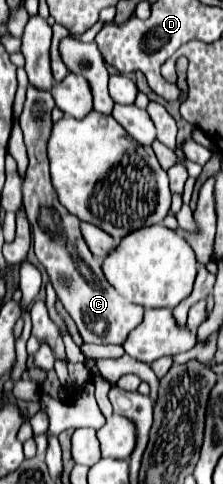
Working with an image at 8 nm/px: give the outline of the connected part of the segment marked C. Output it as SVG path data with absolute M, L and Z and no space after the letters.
M33 87L27 89L25 109L19 117L29 157L29 167L23 181L23 207L33 229L35 255L39 263L47 269L49 279L57 291L57 297L77 323L83 341L97 345L123 345L127 335L143 321L143 309L141 305L125 301L125 297L119 295L117 289L113 289L113 285L105 279L101 261L93 257L81 235L81 221L75 215L71 215L57 197L57 191L51 183L47 157L47 143L53 129L53 109L55 99L49 91L39 91Z

